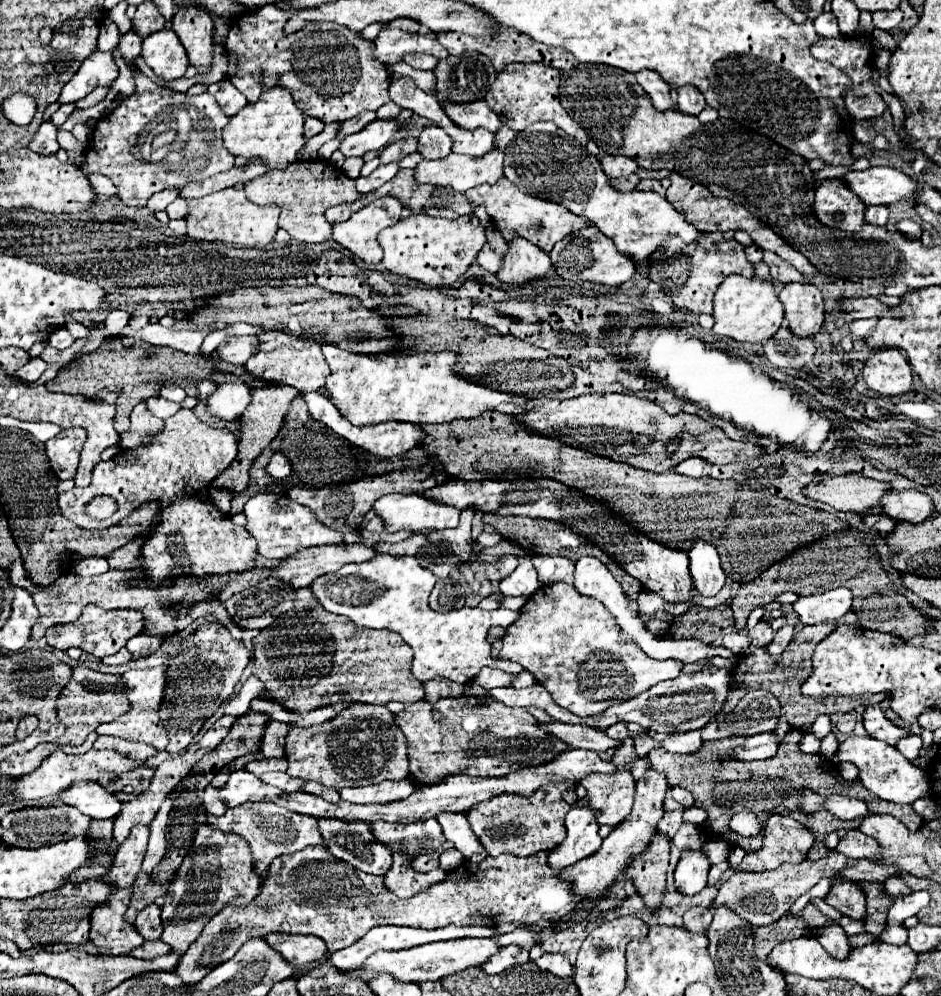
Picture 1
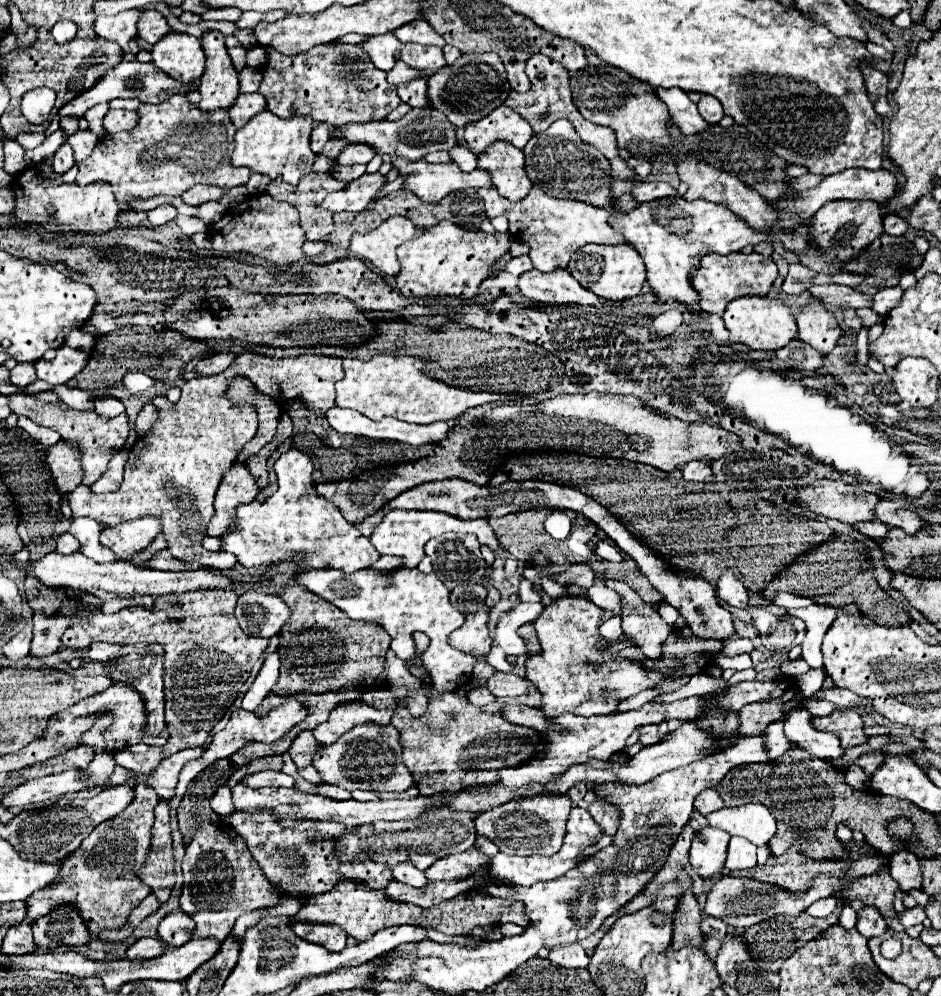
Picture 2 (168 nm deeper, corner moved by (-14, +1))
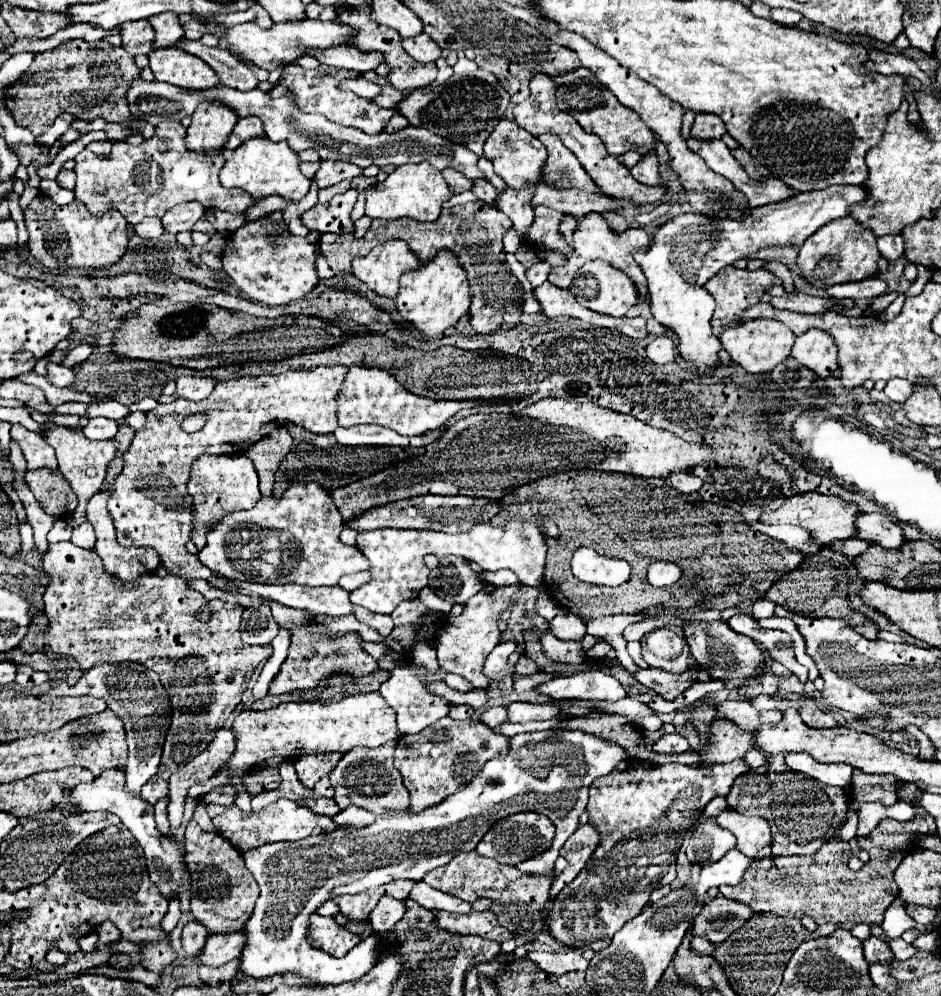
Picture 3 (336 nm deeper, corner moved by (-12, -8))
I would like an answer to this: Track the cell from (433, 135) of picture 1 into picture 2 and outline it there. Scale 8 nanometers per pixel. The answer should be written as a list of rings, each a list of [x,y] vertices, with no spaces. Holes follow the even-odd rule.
[[[457,144],[453,150],[449,150],[449,154],[463,172],[473,172],[477,168],[477,156],[465,144]]]

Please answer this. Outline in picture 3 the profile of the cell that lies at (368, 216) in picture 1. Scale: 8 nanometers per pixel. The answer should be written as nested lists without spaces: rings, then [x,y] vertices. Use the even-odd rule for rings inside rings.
[[[391,239],[385,243],[379,243],[375,249],[371,249],[369,255],[365,257],[355,257],[353,259],[353,273],[357,279],[365,281],[369,285],[371,291],[375,291],[377,295],[385,295],[385,297],[397,297],[399,291],[399,277],[401,273],[405,273],[405,269],[417,269],[421,261],[417,261],[415,253],[409,249],[409,245],[401,239]]]

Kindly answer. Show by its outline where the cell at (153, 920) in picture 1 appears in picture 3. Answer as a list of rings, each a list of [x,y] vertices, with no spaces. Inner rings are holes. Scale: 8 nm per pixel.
[[[189,921],[185,927],[183,927],[183,933],[181,933],[181,945],[183,945],[183,951],[189,955],[189,957],[195,957],[199,951],[201,951],[201,945],[205,945],[205,937],[209,933],[205,931],[205,927],[197,921]]]

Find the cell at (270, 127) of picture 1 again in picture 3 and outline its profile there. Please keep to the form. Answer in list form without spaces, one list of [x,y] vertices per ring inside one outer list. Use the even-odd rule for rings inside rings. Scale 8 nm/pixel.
[[[251,137],[249,141],[241,143],[233,155],[225,161],[219,179],[223,187],[239,187],[247,191],[251,197],[267,197],[267,195],[281,195],[293,201],[299,201],[307,195],[311,181],[299,169],[301,159],[299,155],[285,143],[273,143],[267,137]]]

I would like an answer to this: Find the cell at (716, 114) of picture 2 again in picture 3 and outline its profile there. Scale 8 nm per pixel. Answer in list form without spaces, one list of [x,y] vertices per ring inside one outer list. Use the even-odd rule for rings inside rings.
[[[699,113],[691,127],[691,135],[701,139],[719,139],[723,133],[725,133],[725,125],[721,117],[709,113]]]

